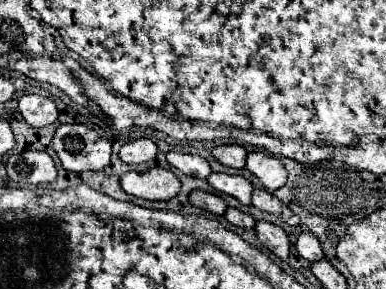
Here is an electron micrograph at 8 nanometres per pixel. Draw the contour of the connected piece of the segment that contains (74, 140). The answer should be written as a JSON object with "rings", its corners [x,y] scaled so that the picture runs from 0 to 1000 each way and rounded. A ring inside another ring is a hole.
{"rings":[[[158,429],[137,478],[137,519],[163,581],[199,602],[262,588],[288,547],[288,491],[256,478],[225,429]]]}

